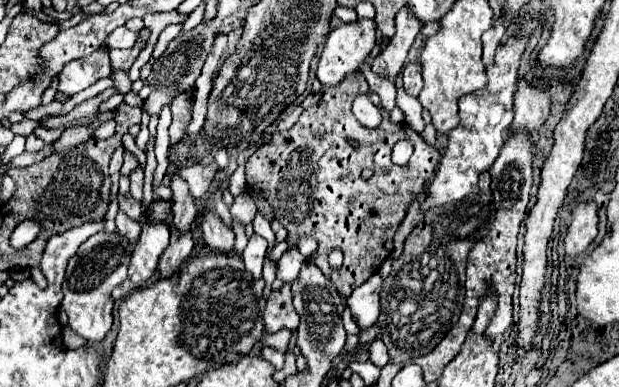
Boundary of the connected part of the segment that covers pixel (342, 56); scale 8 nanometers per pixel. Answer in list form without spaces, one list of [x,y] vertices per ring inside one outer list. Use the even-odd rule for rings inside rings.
[[[359,19],[355,23],[345,23],[337,29],[333,29],[327,37],[327,43],[321,51],[321,61],[317,69],[317,79],[329,87],[329,85],[339,85],[349,73],[359,73],[361,63],[365,63],[371,57],[371,51],[375,47],[375,23],[371,19]]]

